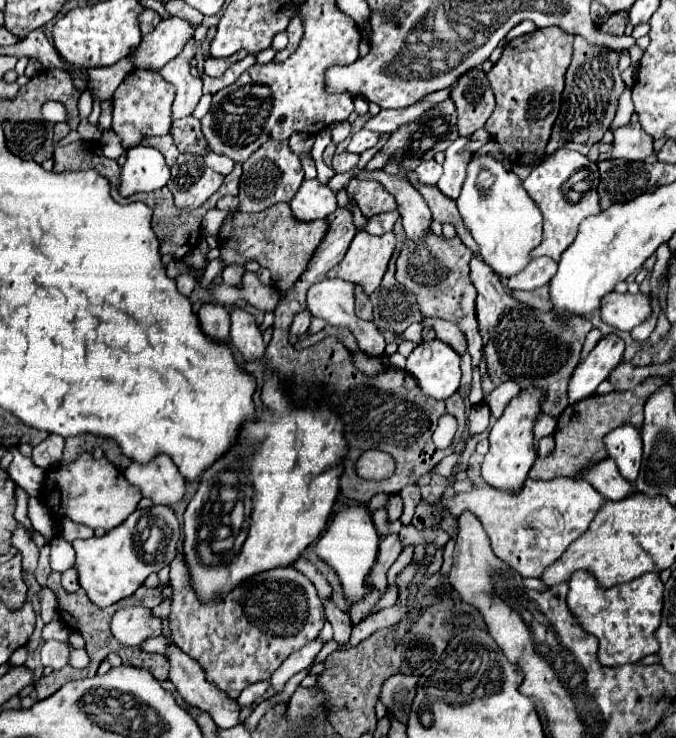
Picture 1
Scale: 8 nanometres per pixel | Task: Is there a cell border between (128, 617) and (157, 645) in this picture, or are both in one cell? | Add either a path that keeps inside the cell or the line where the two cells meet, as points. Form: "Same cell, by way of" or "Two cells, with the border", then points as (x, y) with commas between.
Two cells, with the border (139, 647), (147, 638), (159, 637), (163, 635)

